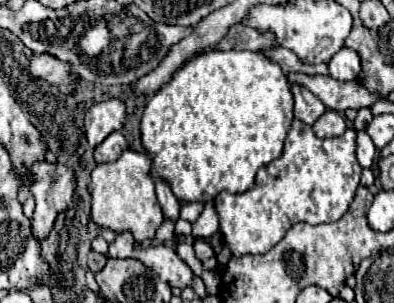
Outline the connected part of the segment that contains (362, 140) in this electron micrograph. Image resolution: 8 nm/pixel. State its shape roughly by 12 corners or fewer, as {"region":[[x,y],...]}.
{"region":[[365,132],[357,134],[357,160],[371,168],[375,144]]}

